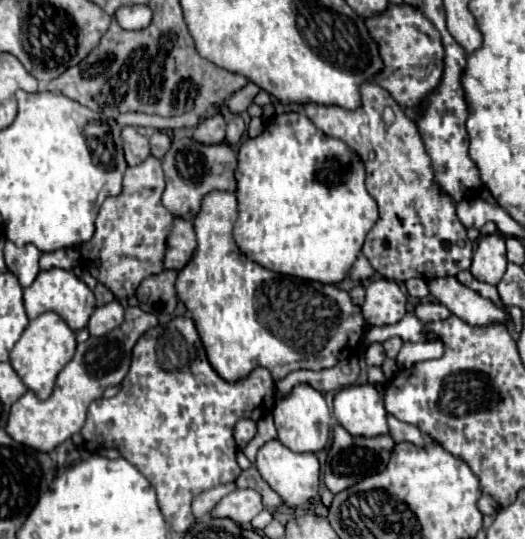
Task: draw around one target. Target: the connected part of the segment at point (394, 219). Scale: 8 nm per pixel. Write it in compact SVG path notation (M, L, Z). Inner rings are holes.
M362 84L362 106L358 110L344 110L338 106L318 106L318 104L306 104L306 116L320 128L324 134L332 138L340 138L348 148L356 150L360 160L366 168L366 188L370 196L378 202L380 218L374 224L374 228L366 234L366 250L362 246L362 254L372 264L372 268L396 282L406 282L410 278L424 278L426 282L432 278L446 278L458 274L462 268L470 268L472 264L472 242L466 236L466 226L460 222L456 214L456 202L448 198L448 194L440 194L440 186L432 182L432 160L428 158L428 152L424 150L424 142L420 138L420 132L416 130L416 122L410 120L404 110L396 104L396 100L380 86L376 84ZM392 108L394 120L388 124L384 122L384 110Z

